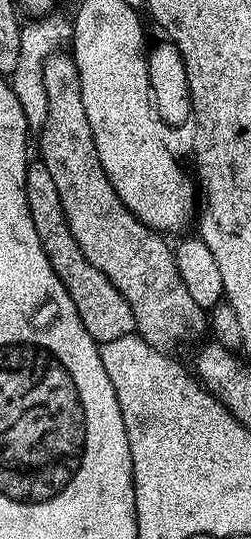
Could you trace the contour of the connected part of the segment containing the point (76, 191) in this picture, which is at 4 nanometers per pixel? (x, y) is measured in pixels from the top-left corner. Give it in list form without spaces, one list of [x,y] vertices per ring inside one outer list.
[[[56,49],[43,63],[43,81],[45,97],[48,98],[48,117],[44,122],[42,130],[38,132],[39,151],[41,161],[49,174],[53,176],[57,184],[57,197],[61,199],[61,209],[65,209],[65,217],[77,245],[81,245],[81,253],[109,281],[113,281],[115,288],[129,301],[129,309],[133,309],[135,318],[135,331],[142,342],[147,343],[153,349],[164,349],[163,347],[175,347],[186,339],[197,338],[202,333],[203,327],[208,326],[209,319],[204,308],[189,297],[189,289],[185,289],[185,281],[181,281],[181,273],[177,273],[175,264],[175,252],[172,244],[166,243],[160,232],[154,231],[152,227],[144,225],[128,207],[123,204],[121,197],[113,189],[101,161],[97,157],[97,145],[93,141],[93,129],[89,129],[89,121],[85,117],[85,105],[81,101],[81,81],[79,70],[74,58],[67,55],[63,49]]]

